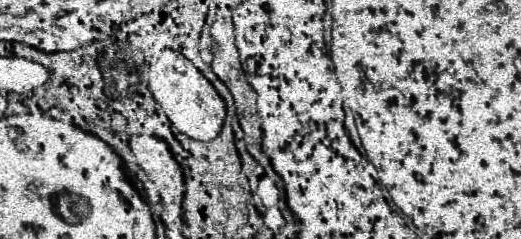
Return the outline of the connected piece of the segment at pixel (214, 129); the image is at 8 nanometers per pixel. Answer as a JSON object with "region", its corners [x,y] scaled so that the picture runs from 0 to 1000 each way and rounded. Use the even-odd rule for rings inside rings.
{"region":[[[326,213],[326,230],[307,272],[288,280],[284,372],[292,406],[303,423],[303,439],[311,448],[322,506],[338,523],[345,556],[376,590],[403,590],[422,556],[430,506],[426,423],[357,238],[342,230],[338,213]]]}

